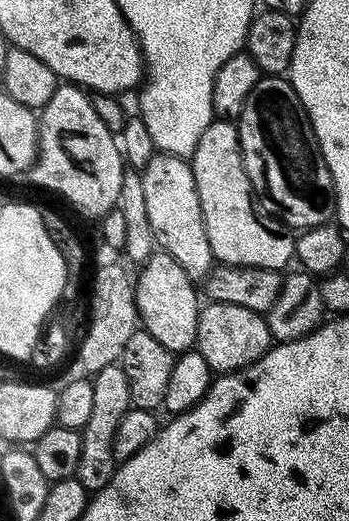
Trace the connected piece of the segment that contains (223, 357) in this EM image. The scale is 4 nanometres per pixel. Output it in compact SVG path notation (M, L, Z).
M209 302L201 308L197 319L197 342L195 350L203 354L207 366L211 366L214 374L237 372L240 368L246 368L251 362L255 362L274 343L274 338L269 332L269 327L264 315L255 310L247 310L247 306L231 306L227 302Z

